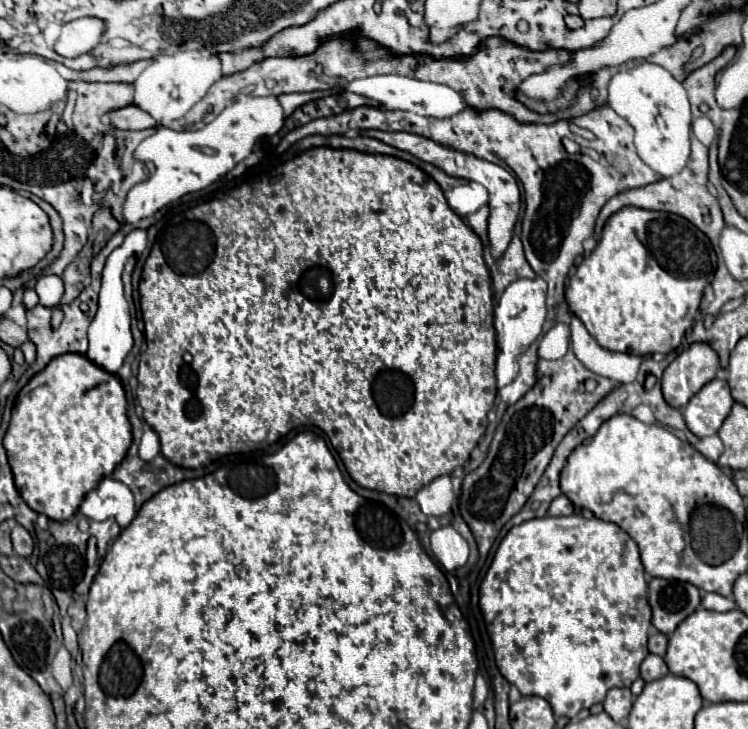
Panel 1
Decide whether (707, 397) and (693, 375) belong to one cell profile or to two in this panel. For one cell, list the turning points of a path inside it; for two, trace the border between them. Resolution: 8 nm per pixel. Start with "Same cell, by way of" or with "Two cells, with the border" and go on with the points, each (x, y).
Two cells, with the border (681, 411), (694, 394), (697, 394), (708, 382), (711, 382), (716, 377)

